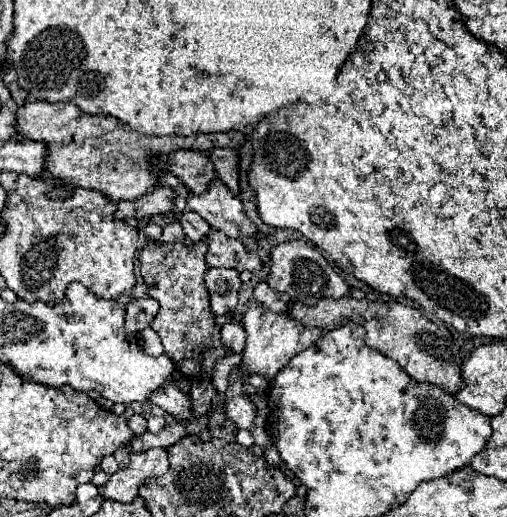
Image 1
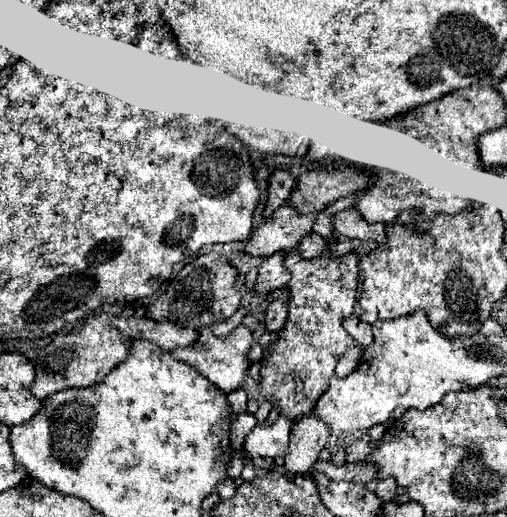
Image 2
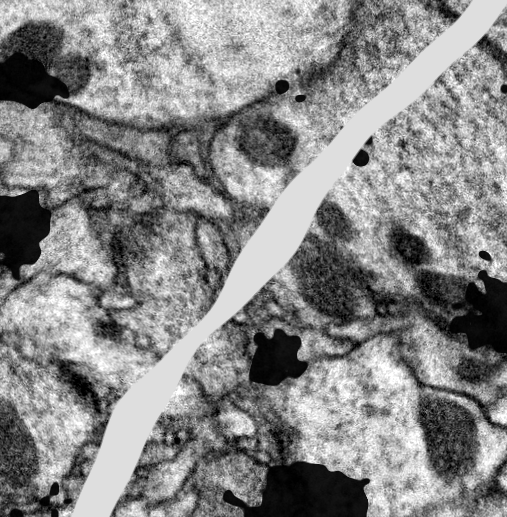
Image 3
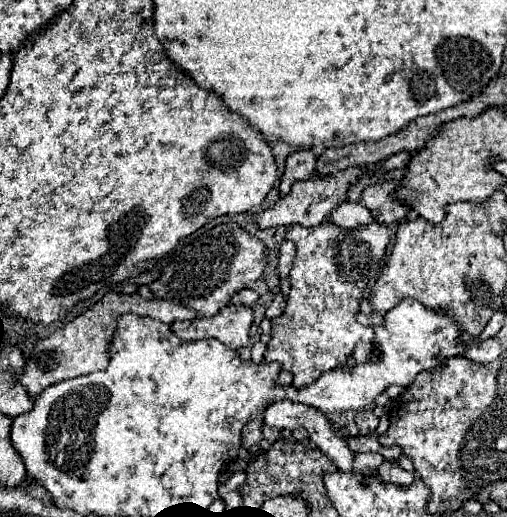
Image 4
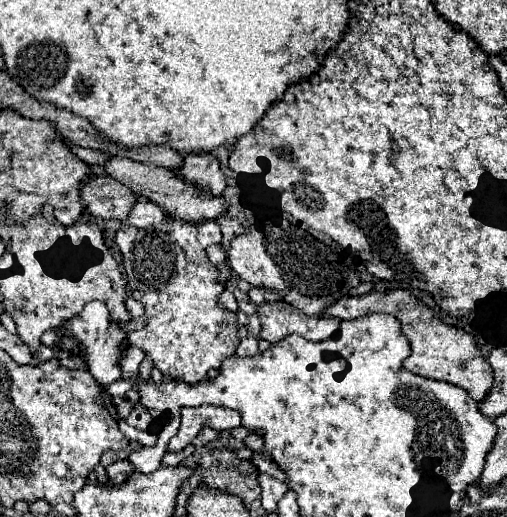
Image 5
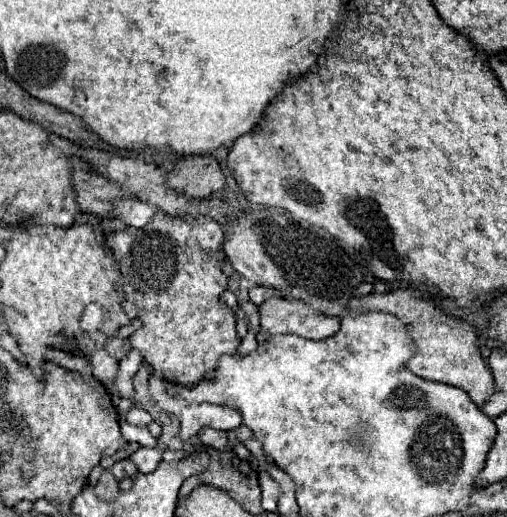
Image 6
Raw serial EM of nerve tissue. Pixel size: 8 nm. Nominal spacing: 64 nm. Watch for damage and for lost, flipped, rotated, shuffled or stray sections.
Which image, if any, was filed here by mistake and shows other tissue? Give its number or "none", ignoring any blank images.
none

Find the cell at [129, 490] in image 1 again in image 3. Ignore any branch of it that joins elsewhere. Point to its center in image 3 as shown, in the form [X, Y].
[164, 482]

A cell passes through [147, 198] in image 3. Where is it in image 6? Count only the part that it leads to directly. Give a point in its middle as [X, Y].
[136, 215]

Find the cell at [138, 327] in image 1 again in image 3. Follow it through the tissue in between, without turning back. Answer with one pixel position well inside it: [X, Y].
[112, 301]

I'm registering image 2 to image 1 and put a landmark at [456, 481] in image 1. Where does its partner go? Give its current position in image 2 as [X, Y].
[46, 491]

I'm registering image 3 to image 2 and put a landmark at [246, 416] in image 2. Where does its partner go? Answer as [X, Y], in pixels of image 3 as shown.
[265, 401]

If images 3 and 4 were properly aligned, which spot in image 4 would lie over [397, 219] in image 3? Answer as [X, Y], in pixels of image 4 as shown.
[128, 205]

